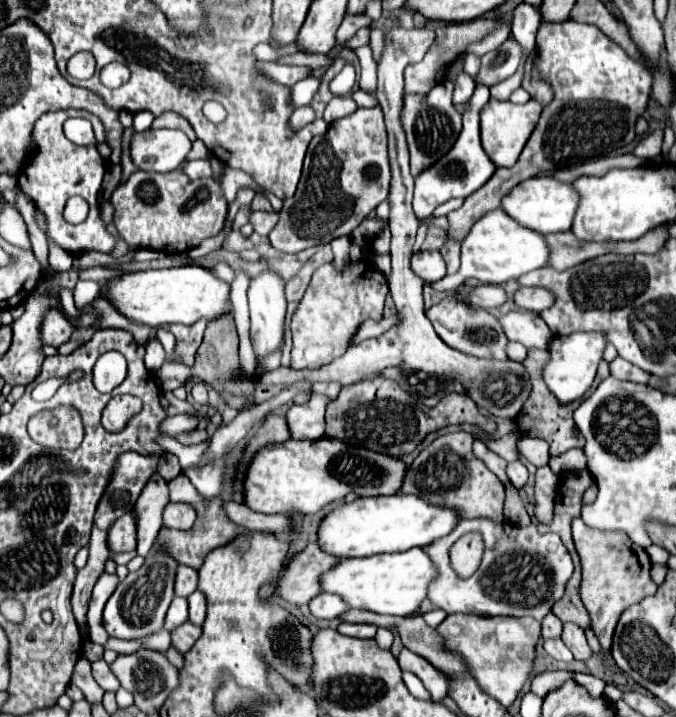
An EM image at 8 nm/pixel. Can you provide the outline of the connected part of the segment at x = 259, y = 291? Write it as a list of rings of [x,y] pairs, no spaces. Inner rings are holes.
[[[262,271],[258,277],[252,277],[250,281],[250,289],[248,289],[248,301],[250,301],[250,343],[254,347],[256,353],[256,369],[254,375],[248,375],[242,365],[240,371],[242,375],[246,375],[246,379],[250,381],[260,381],[260,377],[266,373],[260,367],[260,359],[268,357],[270,353],[278,351],[284,343],[284,317],[286,317],[286,297],[284,297],[284,283],[282,279],[274,273],[274,271]]]

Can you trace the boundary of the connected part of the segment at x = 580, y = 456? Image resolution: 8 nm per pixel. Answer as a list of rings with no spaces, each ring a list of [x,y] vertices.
[[[576,448],[558,457],[551,457],[548,465],[555,474],[561,475],[565,472],[580,471],[586,468],[587,460],[583,449]]]

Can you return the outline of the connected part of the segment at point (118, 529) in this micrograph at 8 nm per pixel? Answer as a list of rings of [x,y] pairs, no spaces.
[[[128,511],[110,529],[112,551],[134,551],[136,549],[136,511]]]

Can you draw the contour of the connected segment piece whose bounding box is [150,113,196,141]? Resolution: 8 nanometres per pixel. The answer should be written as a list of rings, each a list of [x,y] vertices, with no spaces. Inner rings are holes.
[[[164,113],[162,117],[154,119],[154,123],[152,123],[150,129],[158,129],[158,127],[174,127],[174,129],[182,129],[182,131],[190,137],[190,141],[196,139],[196,135],[194,135],[192,127],[188,125],[188,121],[182,119],[180,115],[176,115],[176,113]]]

